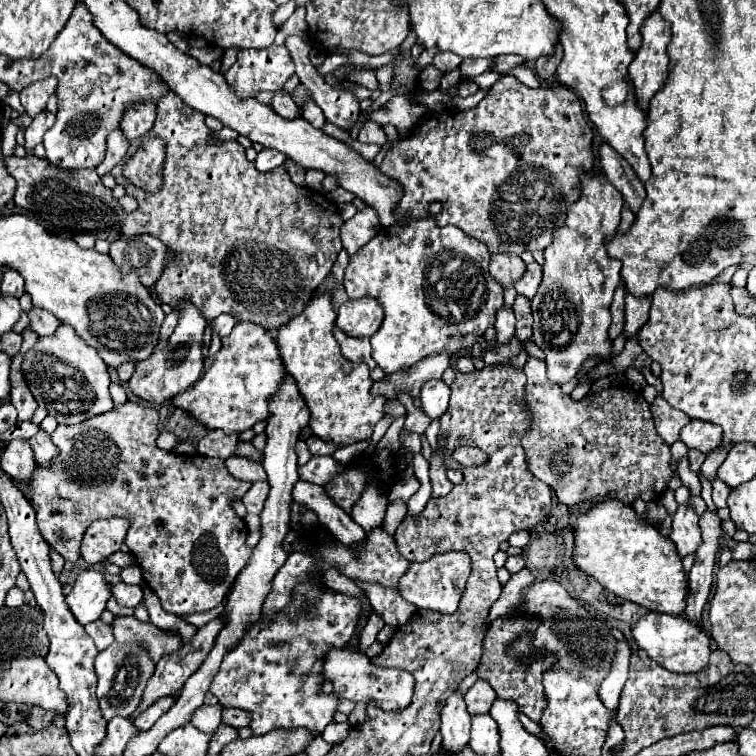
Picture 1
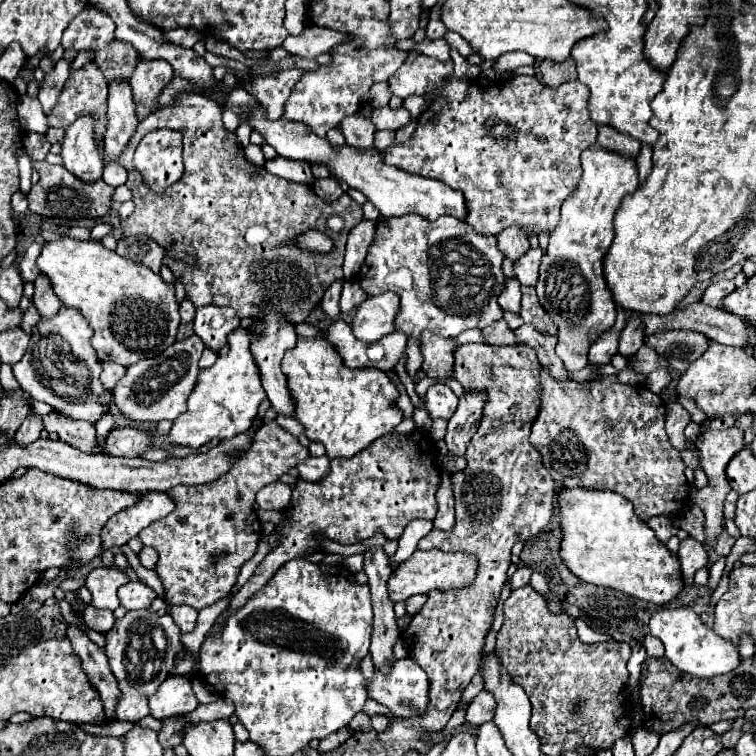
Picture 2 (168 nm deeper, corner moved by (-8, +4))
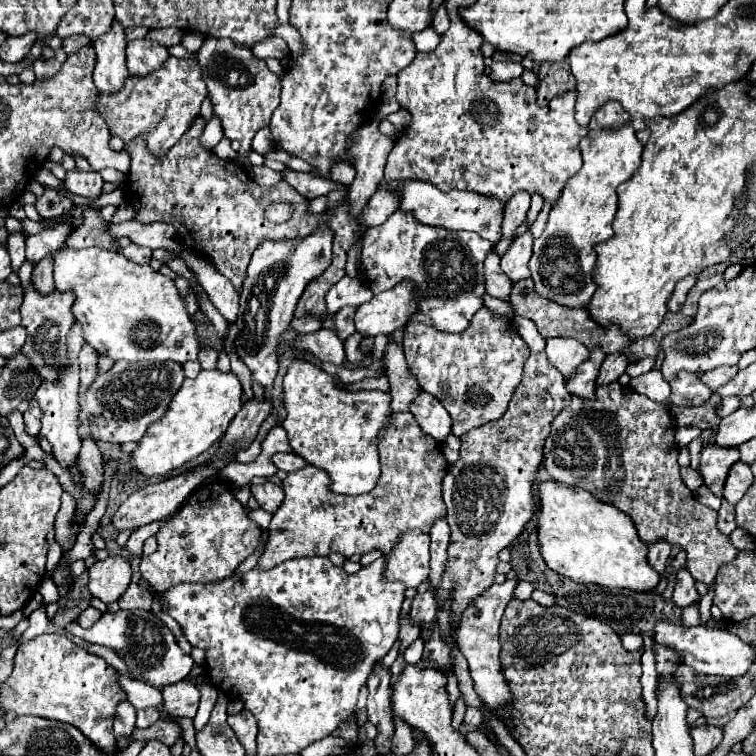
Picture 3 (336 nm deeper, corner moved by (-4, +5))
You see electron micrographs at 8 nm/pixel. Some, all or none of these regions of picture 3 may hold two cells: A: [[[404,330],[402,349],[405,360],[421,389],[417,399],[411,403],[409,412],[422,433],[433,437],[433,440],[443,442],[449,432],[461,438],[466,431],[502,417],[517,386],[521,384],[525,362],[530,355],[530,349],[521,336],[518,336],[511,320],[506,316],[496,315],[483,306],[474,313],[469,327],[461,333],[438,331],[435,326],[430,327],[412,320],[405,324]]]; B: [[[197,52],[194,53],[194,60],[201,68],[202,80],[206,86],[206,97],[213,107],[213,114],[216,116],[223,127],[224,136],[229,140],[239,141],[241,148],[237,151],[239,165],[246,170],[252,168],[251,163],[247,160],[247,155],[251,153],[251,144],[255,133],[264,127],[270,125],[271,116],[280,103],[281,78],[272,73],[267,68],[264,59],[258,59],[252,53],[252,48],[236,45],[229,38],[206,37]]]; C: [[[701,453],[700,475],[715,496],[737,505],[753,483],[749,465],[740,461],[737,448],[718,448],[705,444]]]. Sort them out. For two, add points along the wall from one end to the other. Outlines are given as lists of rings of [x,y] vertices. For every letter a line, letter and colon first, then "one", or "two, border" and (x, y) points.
A: two, border (421, 391), (429, 392), (445, 409), (451, 420), (452, 431)
B: one
C: two, border (739, 461), (728, 470), (722, 488), (722, 497)

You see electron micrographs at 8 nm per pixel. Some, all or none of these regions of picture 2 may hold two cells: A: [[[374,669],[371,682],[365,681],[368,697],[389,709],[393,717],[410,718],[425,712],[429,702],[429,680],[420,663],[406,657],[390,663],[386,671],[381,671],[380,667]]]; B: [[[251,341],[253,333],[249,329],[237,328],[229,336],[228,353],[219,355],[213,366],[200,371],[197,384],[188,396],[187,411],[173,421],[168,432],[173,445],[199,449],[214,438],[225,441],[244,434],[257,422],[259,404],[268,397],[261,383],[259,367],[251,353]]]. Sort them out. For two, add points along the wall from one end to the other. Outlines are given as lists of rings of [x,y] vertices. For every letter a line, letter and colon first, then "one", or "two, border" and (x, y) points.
A: one
B: one

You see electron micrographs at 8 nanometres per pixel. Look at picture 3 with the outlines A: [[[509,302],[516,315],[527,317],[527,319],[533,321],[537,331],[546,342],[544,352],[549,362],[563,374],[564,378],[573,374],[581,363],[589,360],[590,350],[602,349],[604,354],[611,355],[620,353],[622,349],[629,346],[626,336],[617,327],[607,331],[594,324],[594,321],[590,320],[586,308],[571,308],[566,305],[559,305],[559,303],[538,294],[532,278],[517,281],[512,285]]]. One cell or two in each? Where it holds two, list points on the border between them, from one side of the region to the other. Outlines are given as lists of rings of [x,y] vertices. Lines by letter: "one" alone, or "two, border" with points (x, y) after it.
A: two, border (545, 341), (549, 337), (555, 336), (572, 337), (579, 340), (589, 350)

